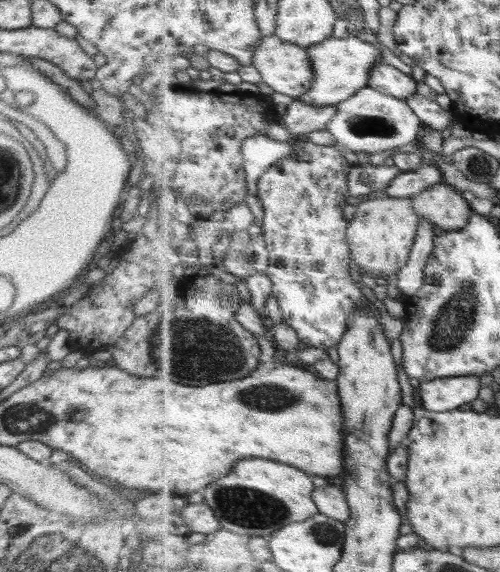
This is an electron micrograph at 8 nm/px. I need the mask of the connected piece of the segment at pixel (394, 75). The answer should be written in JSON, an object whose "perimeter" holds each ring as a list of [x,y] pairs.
{"perimeter":[[[380,61],[371,72],[370,87],[409,100],[409,96],[418,92],[418,83],[411,75],[398,70],[388,62]]]}

